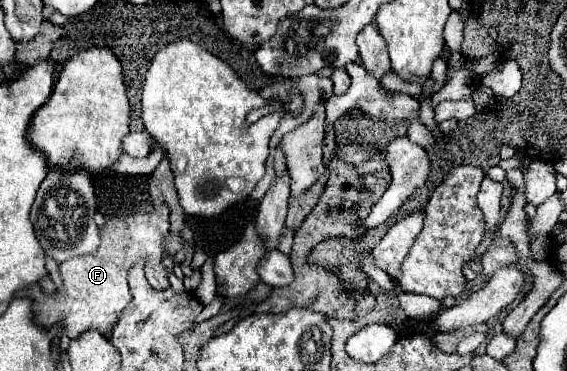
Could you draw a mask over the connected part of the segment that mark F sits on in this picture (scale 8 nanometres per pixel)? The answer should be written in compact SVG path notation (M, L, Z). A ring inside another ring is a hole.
M153 207L153 211L137 211L125 217L113 217L99 229L101 245L95 253L67 259L59 265L63 279L63 289L47 295L41 285L29 285L27 297L33 299L35 321L41 327L51 327L59 321L67 323L67 335L75 339L77 335L97 329L103 335L111 333L121 311L131 303L131 293L127 285L127 271L139 260L145 261L146 278L157 290L169 287L168 270L163 266L161 241L169 231L169 207Z

